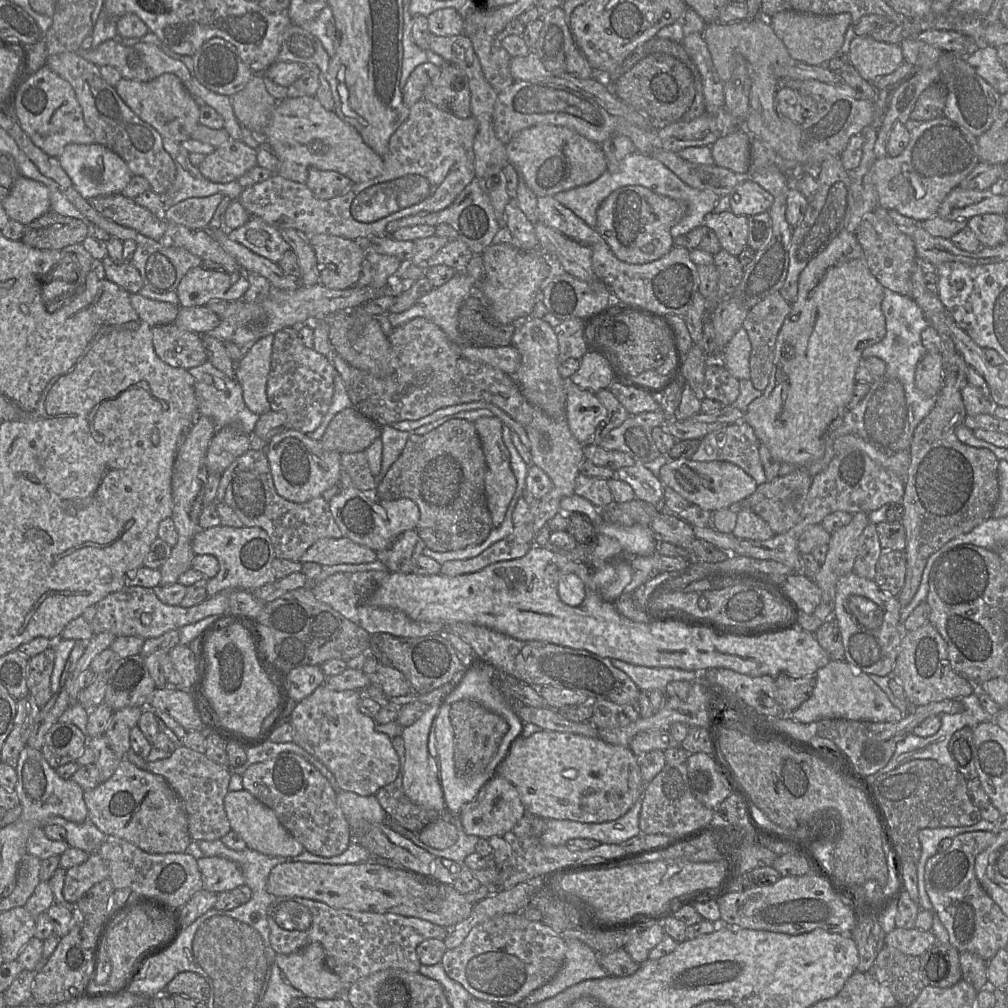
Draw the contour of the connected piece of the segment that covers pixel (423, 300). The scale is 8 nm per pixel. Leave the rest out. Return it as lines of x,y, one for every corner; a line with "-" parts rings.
474,254
467,265
465,273
456,274
444,285
434,288
430,293
421,297
410,309
400,313
387,314
390,324
393,327
398,327
416,317
423,317
436,324
455,344
459,346
470,345
474,347
481,347
471,343
459,331
459,310
469,296
474,293
479,293
482,278
483,257
480,254

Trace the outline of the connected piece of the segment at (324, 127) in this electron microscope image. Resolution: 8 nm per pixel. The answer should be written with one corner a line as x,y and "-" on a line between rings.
315,96
285,98
279,102
264,132
264,140
279,160
275,174
305,184
311,168
336,171
354,184
382,175
384,161
350,124
326,110

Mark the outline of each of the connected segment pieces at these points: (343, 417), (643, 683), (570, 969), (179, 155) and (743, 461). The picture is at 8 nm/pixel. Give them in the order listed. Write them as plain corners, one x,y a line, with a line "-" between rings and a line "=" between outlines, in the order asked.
352,406
335,415
320,441
325,449
340,454
365,451
376,438
380,437
381,428
=
611,659
612,664
627,674
641,691
659,690
665,692
671,681
686,680
694,682
699,679
699,673
673,667
646,667
=
577,939
565,942
567,950
559,972
551,981
527,996
522,1004
534,1005
584,980
608,976
608,973
599,964
598,954
593,949
=
163,138
162,145
176,166
175,179
163,196
165,198
165,210
189,198
202,198
217,193
221,193
230,199
239,198
243,188
237,181
227,184
210,182
190,162
190,153
180,143
=
744,421
736,422
704,436
691,460
731,462
742,468
759,486
767,482
759,445
753,428

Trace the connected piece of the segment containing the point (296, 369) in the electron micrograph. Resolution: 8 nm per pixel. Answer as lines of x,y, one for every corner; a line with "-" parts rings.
285,327
274,334
267,398
271,410
287,416
291,429
309,434
318,428
332,401
334,375
329,358
304,346
298,327

